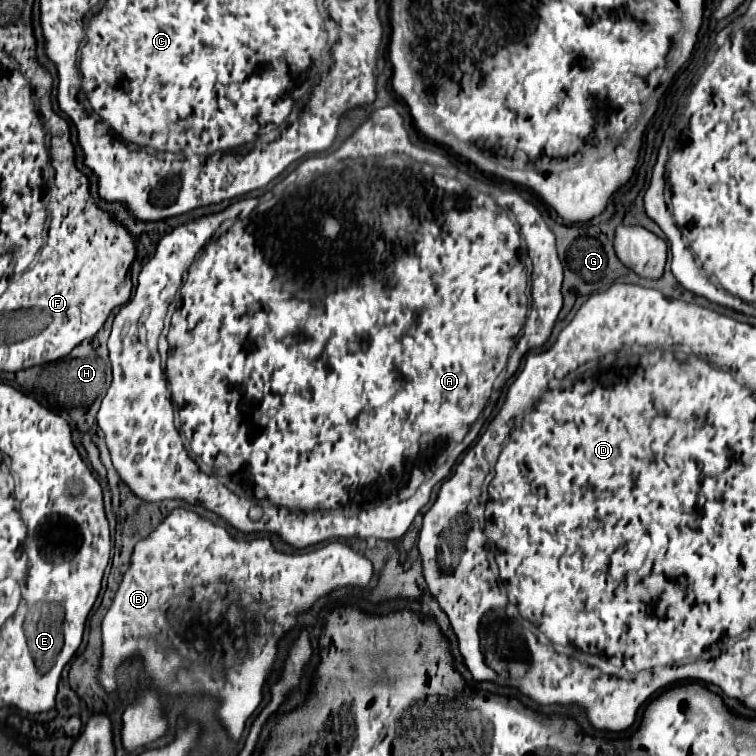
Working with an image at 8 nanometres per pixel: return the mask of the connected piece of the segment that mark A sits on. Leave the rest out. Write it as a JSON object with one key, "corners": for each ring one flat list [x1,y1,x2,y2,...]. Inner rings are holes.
{"corners":[[386,106,386,108,378,108,378,110,372,110,372,112,370,112,370,114,368,114,368,118,366,118,366,120,364,120,364,124,362,124,362,126,358,126,358,128,356,128,356,130,354,130,354,132,352,132,352,136,350,136,350,138,348,138,348,140,344,140,344,142,342,142,342,144,340,144,340,148,338,148,338,150,334,150,334,152,330,152,330,154,326,154,326,156,316,156,316,158,306,158,306,160,304,160,304,162,302,162,302,164,300,164,300,166,298,166,298,168,296,168,296,170,294,170,294,172,292,172,292,174,288,174,288,176,286,176,286,178,284,178,284,180,282,180,282,182,280,182,280,184,276,184,276,186,274,186,274,188,272,188,272,190,270,190,270,192,266,192,266,194,264,194,264,196,260,196,260,198,255,198,255,197,249,197,249,198,243,198,243,199,242,199,242,200,239,200,239,201,238,201,238,202,235,202,235,203,233,203,233,204,232,204,232,205,231,205,231,206,229,206,229,207,228,207,228,208,226,208,226,209,225,209,225,210,222,210,222,212,216,212,216,213,213,213,213,214,204,214,204,216,200,216,200,218,196,218,196,220,192,220,192,222,188,222,188,224,182,224,182,226,178,226,178,228,174,228,174,230,172,230,172,232,170,232,170,234,166,234,166,236,164,236,164,238,162,238,162,240,160,240,160,244,158,244,158,248,156,248,156,254,154,254,154,256,152,256,152,260,150,260,150,262,148,262,148,264,146,264,146,266,144,266,144,268,142,268,142,270,140,270,140,276,138,276,138,286,136,286,136,292,134,292,134,294,132,294,132,296,130,296,130,300,128,300,128,302,126,302,126,306,122,306,122,308,120,308,120,310,118,310,118,314,116,314,116,318,114,318,114,324,112,324,112,334,110,334,110,338,108,338,108,352,110,352,110,362,112,362,112,384,110,384,110,388,108,388,108,392,106,392,106,396,104,396,104,400,102,400,102,406,100,406,100,412,98,412,98,426,100,426,100,428,102,428,102,432,104,432,104,434,106,434,106,444,108,444,108,450,110,450,110,454,112,454,112,464,114,464,114,468,116,468,116,472,118,472,118,474,120,474,120,478,122,478,122,482,126,482,126,486,128,486,128,488,130,488,130,492,134,492,134,496,138,496,138,498,142,498,142,500,146,500,146,502,162,502,162,500,186,500,186,502,188,502,188,504,200,504,200,506,202,506,202,508,206,508,206,510,210,510,210,512,214,512,214,514,218,514,218,516,220,516,220,518,222,518,222,520,226,520,226,522,228,522,228,524,230,524,230,526,232,526,232,528,236,528,236,530,238,530,238,532,242,532,242,534,252,534,252,532,270,532,270,534,276,534,276,536,278,536,278,538,280,538,280,540,282,540,282,542,286,542,286,544,290,544,290,546,292,546,292,548,308,548,308,546,314,546,314,544,318,544,318,542,324,542,324,540,328,540,328,538,360,538,360,540,366,540,366,538,378,538,378,540,398,540,398,538,402,538,402,536,404,536,404,532,406,532,406,530,408,530,408,526,410,526,410,522,412,522,412,520,414,520,414,516,416,516,416,514,418,514,418,512,420,512,420,508,422,508,422,506,426,506,426,504,428,504,428,500,430,500,430,492,432,492,432,488,434,488,434,486,436,486,436,482,440,482,440,480,444,480,444,478,446,478,446,476,448,476,448,474,450,474,450,470,452,470,452,466,454,466,454,462,456,462,456,458,458,458,458,456,460,456,460,454,462,454,462,452,464,452,464,450,466,450,466,448,468,448,468,446,470,446,470,444,472,444,472,442,474,442,474,438,476,438,476,436,478,436,478,432,480,432,480,428,482,428,482,426,484,426,484,424,474,424,474,420,476,420,476,418,478,418,478,416,480,416,480,414,482,414,482,408,484,408,484,406,486,406,486,400,488,400,488,398,490,398,490,392,492,392,492,386,494,386,494,380,496,380,496,378,506,378,506,381,508,381,508,380,509,380,509,379,510,379,510,378,511,378,511,377,513,377,513,376,514,376,514,375,515,375,515,374,514,374,514,373,516,373,516,372,517,372,517,370,518,370,518,366,520,366,520,360,522,360,522,356,524,356,524,354,526,354,526,352,528,352,528,350,532,350,532,348,540,348,540,346,542,346,542,344,546,344,546,340,548,340,548,338,550,338,550,334,552,334,552,328,554,328,554,324,556,324,556,320,558,320,558,314,560,314,560,310,562,310,562,292,560,292,560,288,562,288,562,264,560,264,560,260,558,260,558,254,556,254,556,238,554,238,554,234,552,234,552,232,550,232,550,228,548,228,548,225,547,225,547,223,546,223,546,221,545,221,545,218,544,218,544,216,543,216,543,215,542,215,542,213,541,213,541,212,540,212,540,210,539,210,539,209,538,209,538,208,537,208,537,207,536,207,536,206,535,206,535,205,534,205,534,204,533,204,533,203,531,203,531,202,529,202,529,201,526,201,526,200,524,200,524,198,523,198,523,197,522,197,522,195,521,195,521,194,520,194,520,192,518,192,518,191,517,191,517,190,512,190,512,189,503,189,503,188,502,188,502,187,500,187,500,186,499,186,499,185,495,185,495,186,494,186,494,185,493,185,493,184,491,184,491,185,490,185,490,184,488,184,488,183,486,183,486,182,483,182,483,181,481,181,481,180,478,180,478,179,476,179,476,178,474,178,474,177,472,177,472,176,471,176,471,175,470,175,470,174,469,174,469,173,468,173,468,172,466,172,466,171,462,171,462,170,461,170,461,169,459,169,459,168,458,168,458,167,457,167,457,166,456,166,456,164,455,164,455,163,454,163,454,162,453,162,453,161,452,161,452,159,451,159,451,158,449,158,449,157,448,157,448,156,446,156,446,155,445,155,445,154,444,154,444,153,441,153,441,152,438,152,438,151,434,151,434,150,432,150,432,149,430,149,430,148,418,148,418,144,412,144,412,142,410,142,410,138,408,138,408,134,406,134,406,130,404,130,404,126,402,126,402,118,400,118,400,114,398,114,398,112,396,112,396,108,392,108,392,106],[228,218,231,218,231,220,236,220,236,219,238,219,238,220,236,220,236,222,234,222,234,224,232,224,232,226,230,226,230,228,228,228,228,230,226,230,226,232,224,232,224,234,218,234,218,236,214,236,214,235,215,235,215,233,216,233,216,231,217,231,217,230,218,230,218,226,220,226,220,225,221,225,221,223,223,223,223,222,224,222,224,221,226,221,226,220,227,220,227,219,228,219],[406,224,410,224,410,228,412,228,412,230,416,230,416,232,410,232,410,236,414,236,414,240,410,240,410,248,406,248,406,252,402,252,402,248,398,248,398,232,400,232,400,228,402,228,402,234,406,234],[186,270,188,270,188,278,186,278,186,282,184,282,184,284,182,284,182,288,180,288,180,306,178,306,178,308,176,308,176,312,174,312,174,316,172,316,172,326,170,326,170,332,168,332,168,344,170,344,170,350,168,350,168,362,166,362,166,376,168,376,168,382,170,382,170,392,172,392,172,400,171,400,171,394,170,394,170,392,169,392,169,390,168,390,168,389,167,389,167,386,166,386,166,376,162,376,162,372,164,372,164,370,162,370,162,366,160,366,160,356,158,356,158,348,156,348,156,346,158,346,158,336,160,336,160,332,162,332,162,322,164,322,164,316,166,316,166,314,167,314,167,310,168,310,168,306,170,306,170,302,172,302,172,301,173,301,173,300,174,300,174,294,176,294,176,290,178,290,178,286,180,286,180,282,182,282,182,274,184,274,184,272,186,272],[342,270,354,270,354,276,350,276,350,280,346,280,346,282,334,282,334,278,336,278,336,276,338,276,338,274,340,274,340,272,342,272],[172,402,174,402,174,404,176,404,176,406,178,406,178,416,180,416,180,432,178,432,178,430,177,430,177,428,176,428,176,426,174,426,174,414,175,414,175,406,174,406,174,404,173,404,173,403,172,403],[252,506,260,506,260,508,262,508,262,518,260,518,260,520,252,520,252,518,250,518,250,516,248,516,248,512,250,512,250,508,252,508],[382,516,386,516,386,518,388,518,388,516,398,516,398,528,382,528]]}

